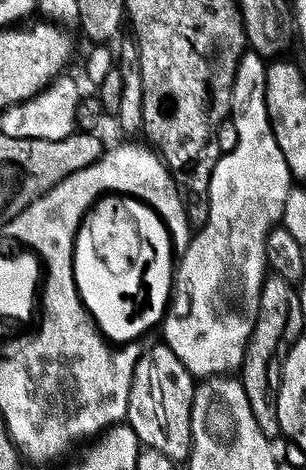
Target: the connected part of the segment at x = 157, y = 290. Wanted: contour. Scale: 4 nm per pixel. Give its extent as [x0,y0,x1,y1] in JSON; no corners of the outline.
[72,189,173,346]

